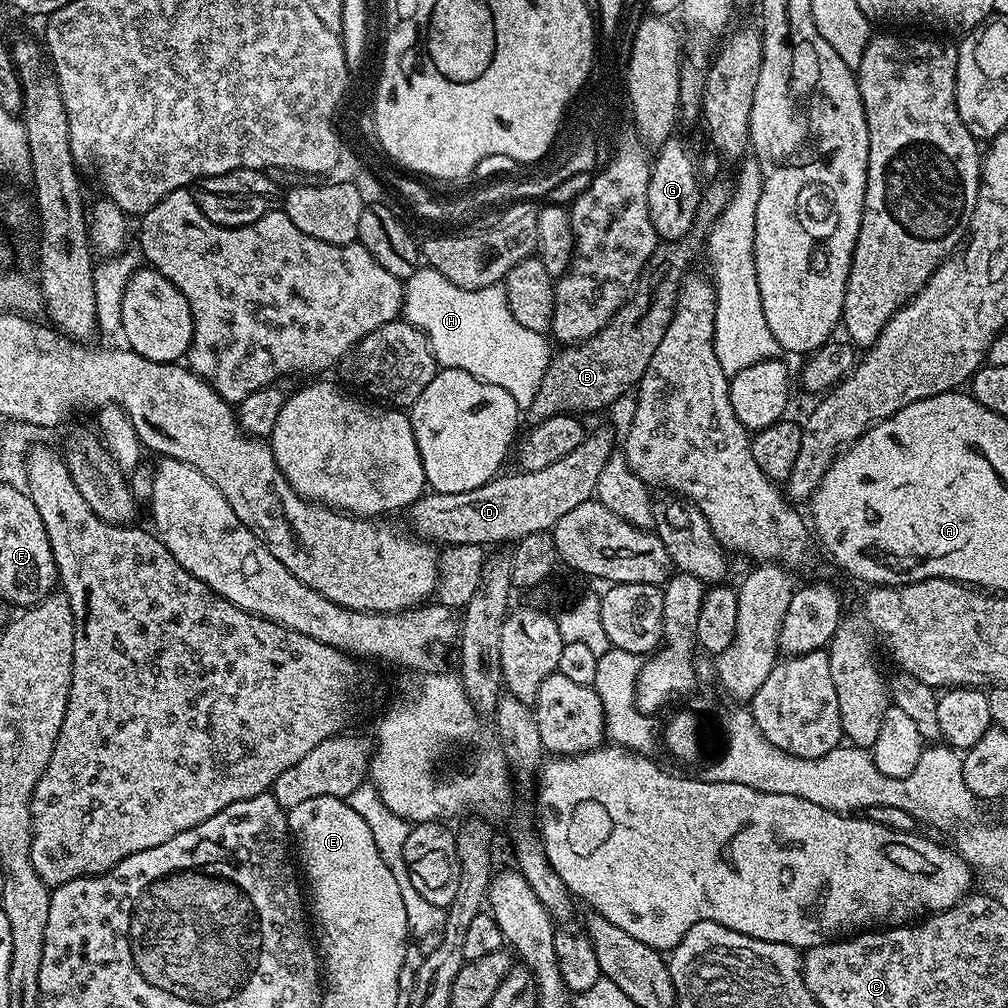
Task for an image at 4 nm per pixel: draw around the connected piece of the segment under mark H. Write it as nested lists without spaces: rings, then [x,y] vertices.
[[[421,266],[405,283],[402,316],[408,323],[426,334],[440,368],[466,370],[466,374],[482,382],[502,386],[502,390],[506,390],[506,394],[510,394],[510,398],[514,398],[514,402],[522,410],[531,409],[554,352],[553,349],[548,349],[550,340],[545,333],[526,330],[526,326],[519,324],[518,318],[510,314],[503,283],[486,286],[482,290],[462,290],[454,286],[454,282],[438,274],[438,270]]]

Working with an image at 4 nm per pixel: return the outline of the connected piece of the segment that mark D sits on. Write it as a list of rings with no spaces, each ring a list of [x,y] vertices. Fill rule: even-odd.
[[[596,428],[592,432],[591,429],[580,445],[566,454],[566,458],[558,458],[558,462],[537,472],[520,470],[517,476],[500,474],[478,486],[478,490],[466,490],[462,494],[425,491],[407,509],[407,523],[416,535],[437,546],[489,546],[504,544],[507,540],[519,542],[530,534],[551,532],[558,518],[566,518],[574,506],[582,506],[582,502],[595,497],[598,474],[602,474],[602,466],[606,466],[613,455],[611,430]]]

